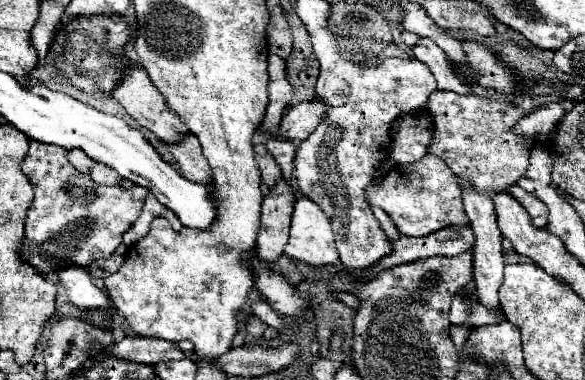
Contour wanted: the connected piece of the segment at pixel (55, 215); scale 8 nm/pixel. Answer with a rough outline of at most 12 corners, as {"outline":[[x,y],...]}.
{"outline":[[32,140],[20,258],[42,276],[112,256],[140,186],[98,186]]}

